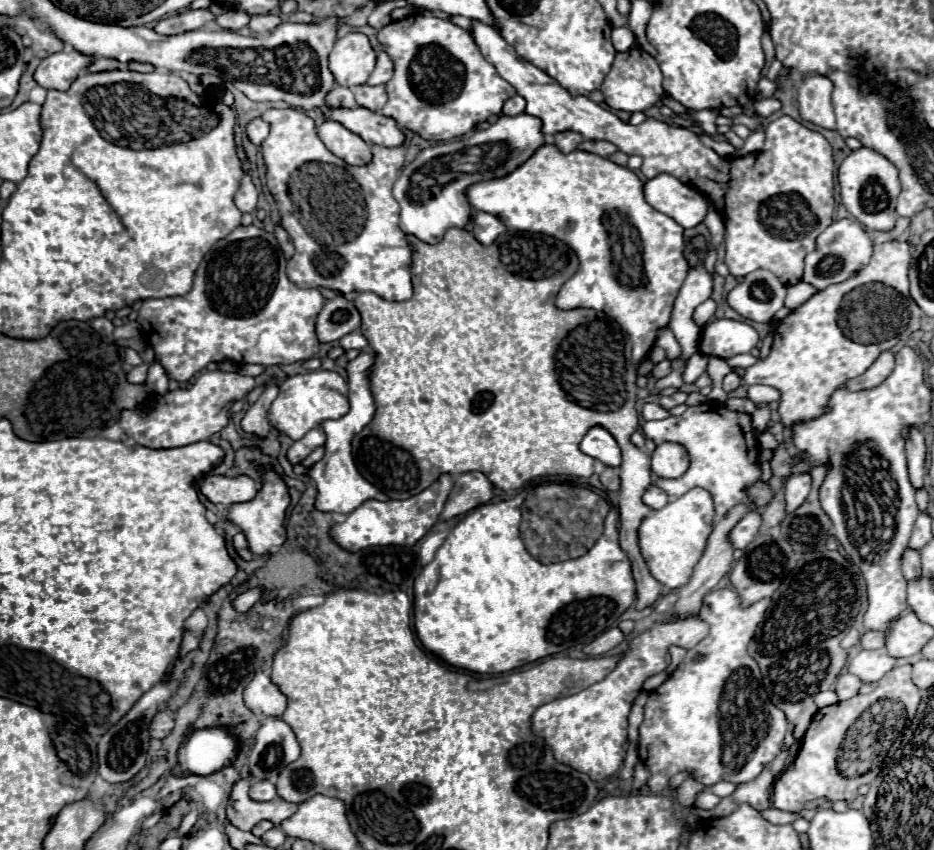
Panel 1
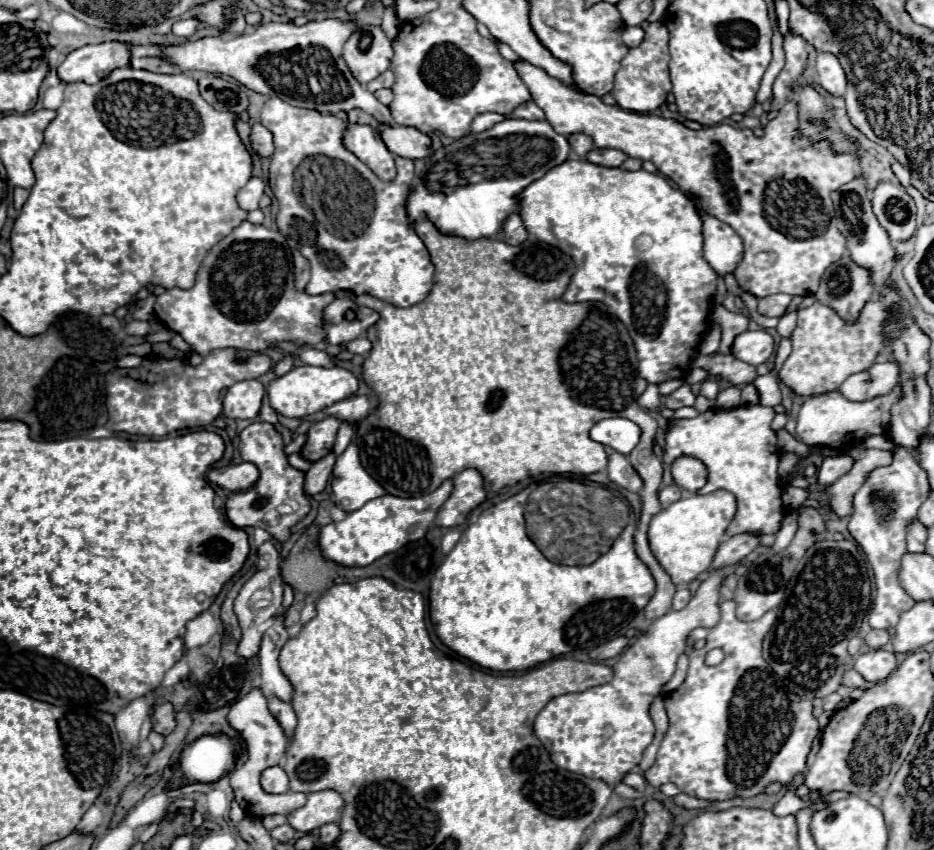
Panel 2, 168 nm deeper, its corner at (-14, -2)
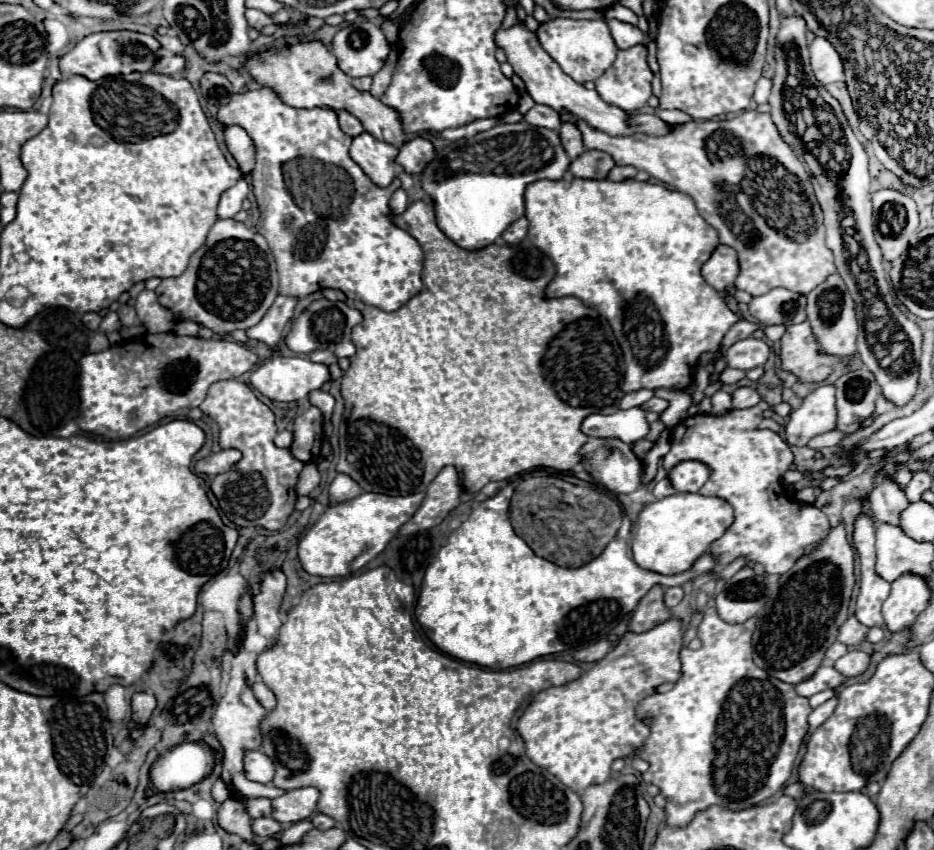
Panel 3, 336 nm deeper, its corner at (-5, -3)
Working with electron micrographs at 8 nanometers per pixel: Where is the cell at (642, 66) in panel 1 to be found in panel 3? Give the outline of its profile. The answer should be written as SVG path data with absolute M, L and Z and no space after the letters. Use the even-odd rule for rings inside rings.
M637 44L633 48L617 52L617 60L595 80L595 90L607 104L617 106L625 112L635 112L643 108L649 96L653 94L651 80L653 80L653 72L647 66L647 48L643 44Z

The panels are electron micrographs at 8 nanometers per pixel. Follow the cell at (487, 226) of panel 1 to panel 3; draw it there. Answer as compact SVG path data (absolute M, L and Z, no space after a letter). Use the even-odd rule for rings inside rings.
M519 218L517 222L513 222L505 232L503 232L503 240L507 244L519 244L525 236L527 236L527 218Z

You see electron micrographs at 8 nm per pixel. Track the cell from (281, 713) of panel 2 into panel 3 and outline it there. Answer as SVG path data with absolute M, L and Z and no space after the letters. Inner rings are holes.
M257 680L257 682L251 686L251 690L253 690L255 698L259 700L259 704L261 704L263 708L267 708L267 710L273 710L273 708L275 708L275 694L273 694L261 680Z

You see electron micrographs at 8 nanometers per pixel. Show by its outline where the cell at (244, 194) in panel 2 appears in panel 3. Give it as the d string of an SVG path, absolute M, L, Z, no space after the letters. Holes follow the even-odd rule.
M243 178L233 188L225 190L221 194L221 200L217 206L217 216L219 218L233 218L241 210L241 204L247 198L247 192L249 192L249 184Z

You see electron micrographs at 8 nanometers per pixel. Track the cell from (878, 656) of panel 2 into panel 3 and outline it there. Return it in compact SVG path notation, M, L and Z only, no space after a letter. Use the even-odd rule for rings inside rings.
M849 650L845 656L841 656L839 660L835 660L833 666L843 676L853 678L853 676L859 676L859 674L863 674L867 670L867 666L869 666L869 654L859 652L859 650Z

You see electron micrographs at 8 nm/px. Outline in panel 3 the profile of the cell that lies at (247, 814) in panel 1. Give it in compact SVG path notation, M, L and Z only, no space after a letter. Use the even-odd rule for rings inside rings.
M243 648L237 650L235 658L231 660L231 670L229 670L229 682L227 682L227 692L221 698L215 714L213 714L213 732L217 734L221 746L223 746L223 768L221 768L221 778L225 780L227 788L239 796L239 798L277 798L285 793L273 784L259 784L251 782L243 776L243 754L245 750L259 750L261 748L261 732L259 732L259 722L267 716L267 710L259 706L255 694L251 692L251 684L257 680L257 670L255 670L255 658L257 654L249 654Z

